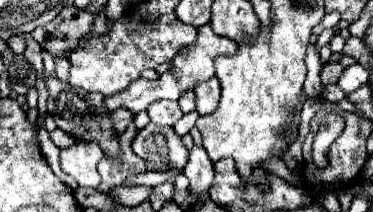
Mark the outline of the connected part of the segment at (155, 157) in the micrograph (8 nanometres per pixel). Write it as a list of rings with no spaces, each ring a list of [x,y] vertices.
[[[149,122],[133,140],[133,152],[145,160],[147,170],[167,172],[171,168],[183,168],[187,164],[187,148],[173,128]]]

